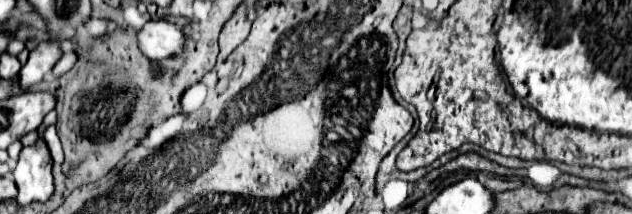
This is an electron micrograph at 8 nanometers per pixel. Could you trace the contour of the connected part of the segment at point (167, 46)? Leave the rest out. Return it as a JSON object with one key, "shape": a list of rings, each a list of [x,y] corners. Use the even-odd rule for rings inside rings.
{"shape":[[[149,20],[141,30],[137,30],[137,44],[147,58],[163,60],[183,50],[181,30],[165,20]]]}

